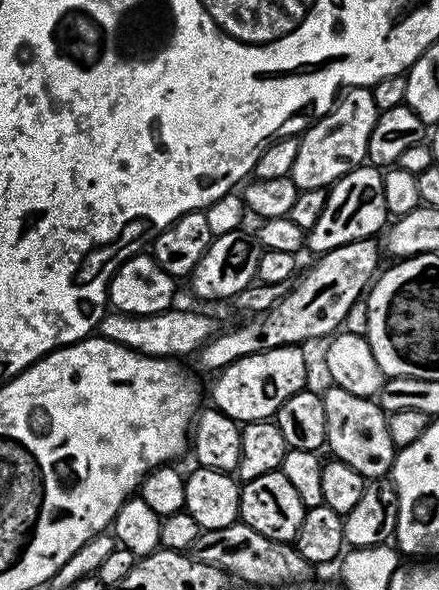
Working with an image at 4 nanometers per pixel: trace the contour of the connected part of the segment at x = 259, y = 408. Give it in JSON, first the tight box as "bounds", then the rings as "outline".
{"bounds":[212,345,308,424],"outline":[[[299,345],[274,347],[246,355],[232,362],[215,375],[216,383],[212,386],[212,398],[215,409],[237,424],[262,422],[275,419],[278,408],[290,396],[305,389],[308,378],[308,362]]]}

